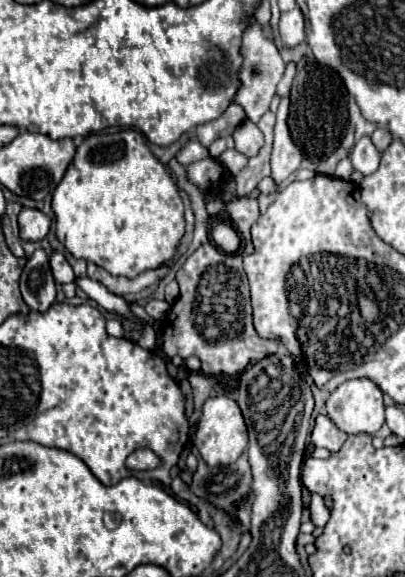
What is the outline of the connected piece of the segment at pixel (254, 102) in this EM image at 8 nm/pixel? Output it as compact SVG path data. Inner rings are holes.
M245 17L245 31L243 31L243 45L241 45L241 57L243 57L243 65L239 71L239 91L235 95L235 101L241 103L241 107L245 107L247 119L257 123L261 119L261 115L265 111L269 111L271 99L275 95L277 83L281 81L283 73L285 73L285 63L277 51L277 47L273 45L273 41L265 35L263 27L253 21L251 17Z

